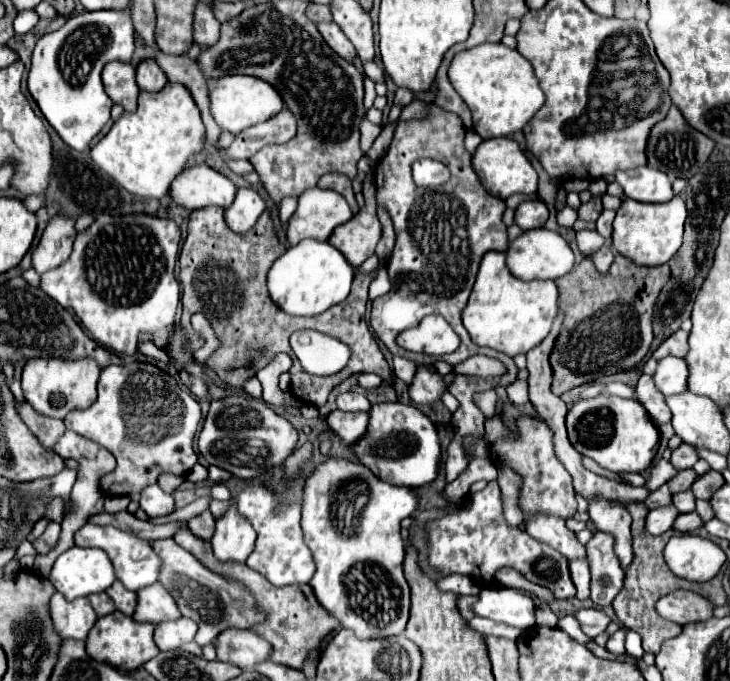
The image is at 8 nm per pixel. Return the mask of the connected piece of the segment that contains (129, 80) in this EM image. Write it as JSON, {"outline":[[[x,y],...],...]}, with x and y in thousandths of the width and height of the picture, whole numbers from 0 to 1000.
{"outline":[[[151,90],[140,104],[140,122],[156,151],[164,151],[173,163],[186,160],[186,142],[192,131],[186,125],[186,101],[181,93]]]}

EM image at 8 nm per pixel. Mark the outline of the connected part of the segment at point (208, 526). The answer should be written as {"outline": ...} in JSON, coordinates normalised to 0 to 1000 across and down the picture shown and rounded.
{"outline":[[[279,750],[258,765],[258,777],[274,791],[288,791],[293,783],[293,759],[288,750]]]}

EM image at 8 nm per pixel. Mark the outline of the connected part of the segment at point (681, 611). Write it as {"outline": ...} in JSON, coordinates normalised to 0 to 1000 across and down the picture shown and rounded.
{"outline":[[[926,868],[899,885],[901,903],[929,918],[967,912],[975,906],[975,894],[978,891],[964,877],[945,868]]]}

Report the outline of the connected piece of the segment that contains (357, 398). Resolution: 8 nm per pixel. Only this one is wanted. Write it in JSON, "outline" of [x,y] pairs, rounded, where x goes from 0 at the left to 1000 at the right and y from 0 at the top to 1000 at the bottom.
{"outline":[[[468,577],[460,583],[460,595],[466,604],[504,604],[507,589],[493,577]]]}

